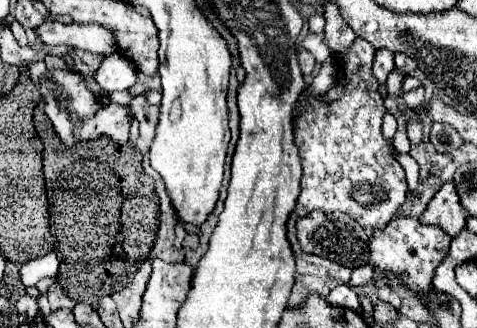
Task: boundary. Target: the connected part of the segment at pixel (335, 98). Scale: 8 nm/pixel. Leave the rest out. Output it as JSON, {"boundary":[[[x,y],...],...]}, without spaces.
{"boundary":[[[355,39],[355,43],[337,57],[337,77],[331,89],[323,95],[309,95],[303,101],[303,109],[295,121],[295,143],[303,157],[303,179],[301,195],[297,201],[297,215],[305,217],[311,211],[341,211],[351,215],[361,227],[385,227],[389,219],[397,213],[407,195],[405,171],[395,159],[395,149],[381,133],[381,123],[385,115],[383,97],[379,95],[377,79],[371,73],[375,49],[365,39]]]}

